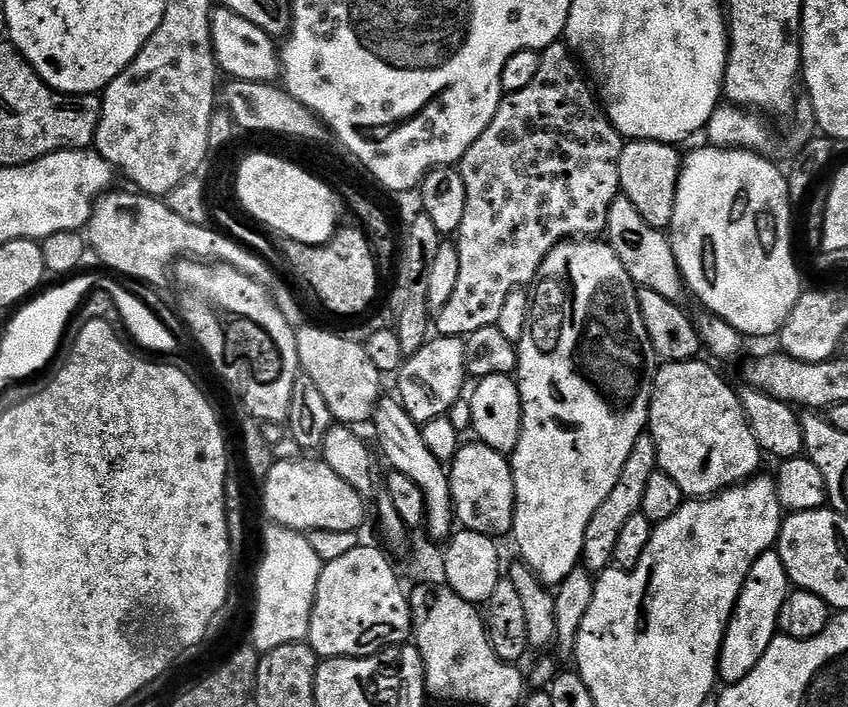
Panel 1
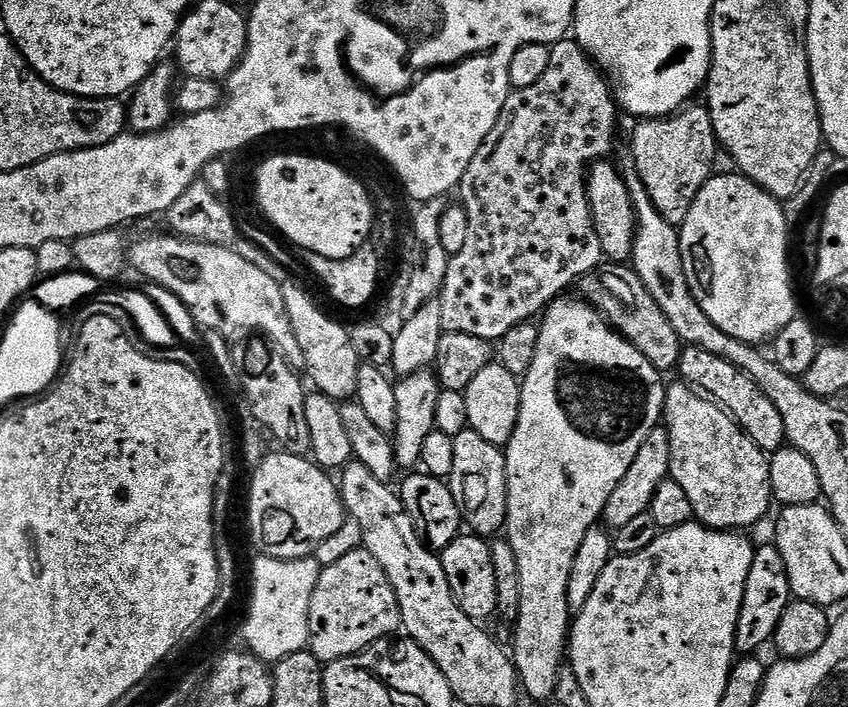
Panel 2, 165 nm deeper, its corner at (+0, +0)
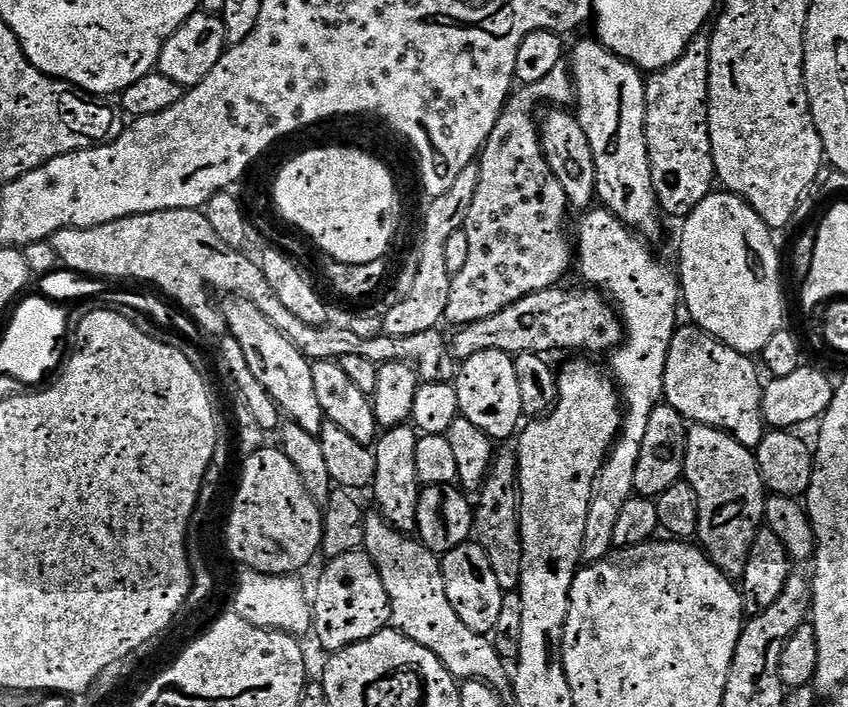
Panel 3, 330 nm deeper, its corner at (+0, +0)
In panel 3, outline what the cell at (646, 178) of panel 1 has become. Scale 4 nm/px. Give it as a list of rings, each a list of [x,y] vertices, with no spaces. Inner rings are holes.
[[[692,46],[682,59],[655,73],[648,84],[648,149],[652,158],[652,181],[661,209],[672,216],[680,216],[679,218],[687,217],[707,196],[711,196],[718,180],[708,129],[708,87],[711,74],[709,53],[699,52],[696,46]]]

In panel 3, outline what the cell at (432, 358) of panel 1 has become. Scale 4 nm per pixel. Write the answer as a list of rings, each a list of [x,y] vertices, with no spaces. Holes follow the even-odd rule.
[[[401,426],[387,429],[374,445],[376,453],[374,489],[376,488],[376,500],[380,503],[379,515],[383,516],[393,528],[405,534],[415,533],[418,528],[422,491],[416,461],[416,447],[419,441],[420,436],[415,427]]]

